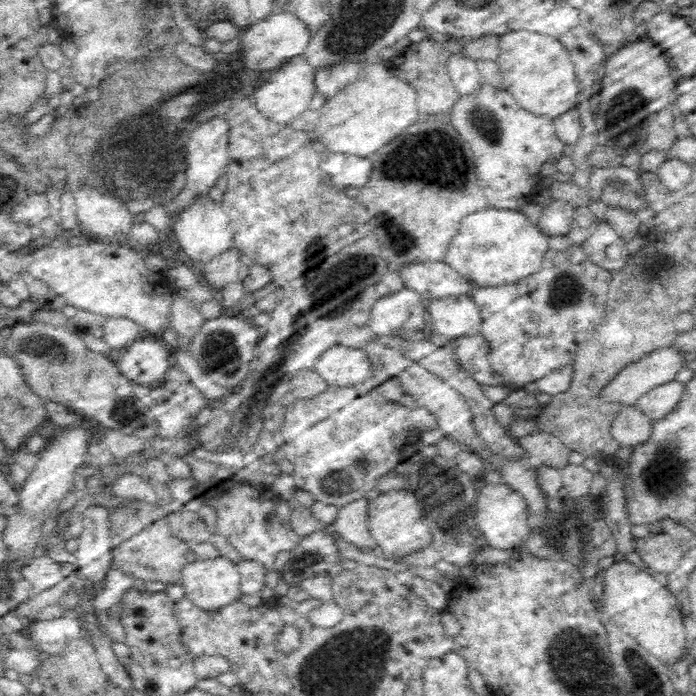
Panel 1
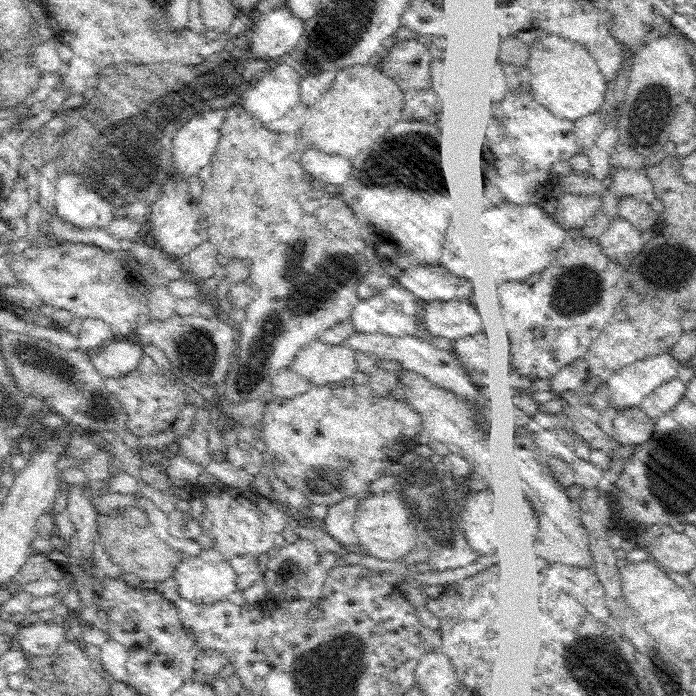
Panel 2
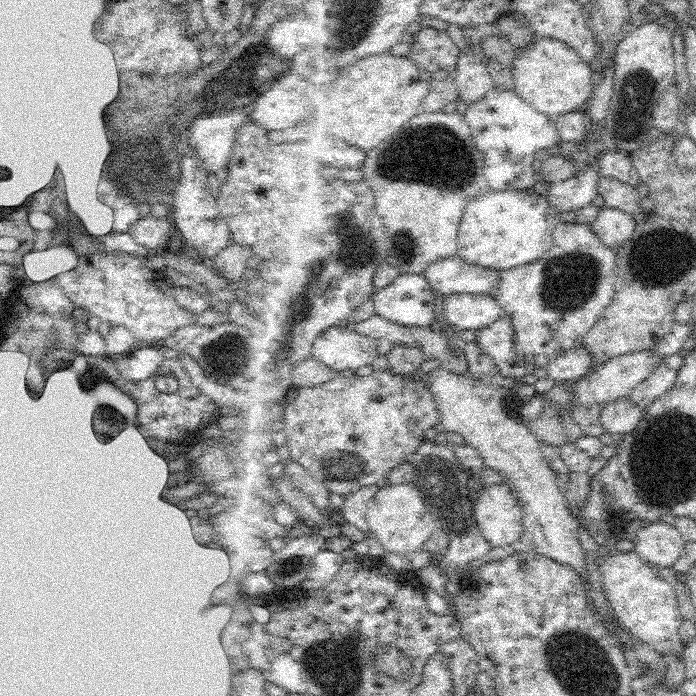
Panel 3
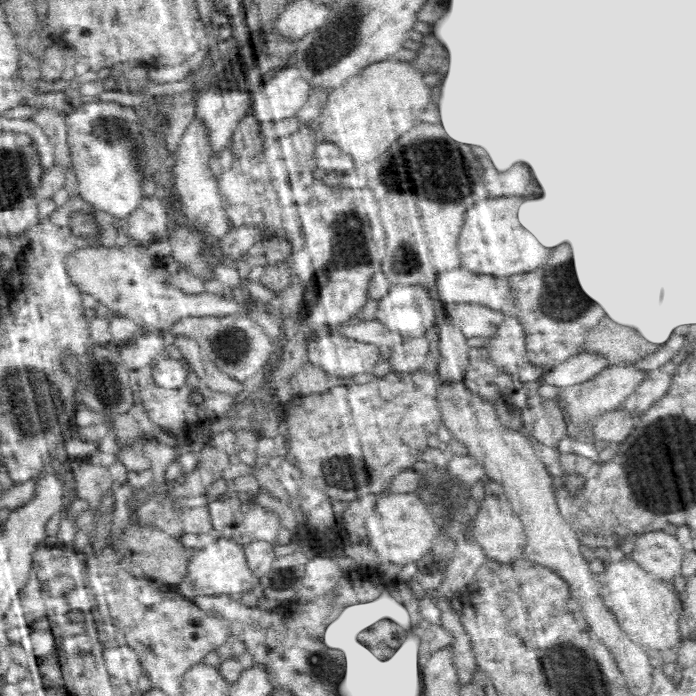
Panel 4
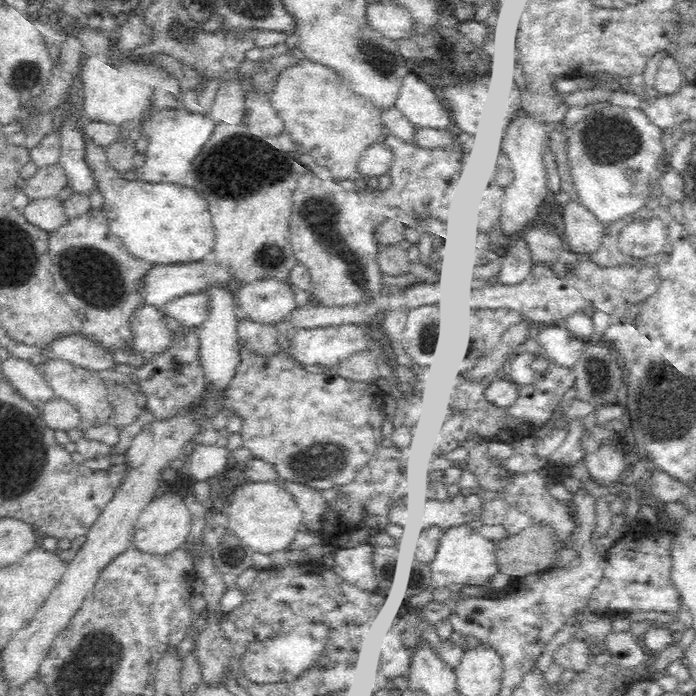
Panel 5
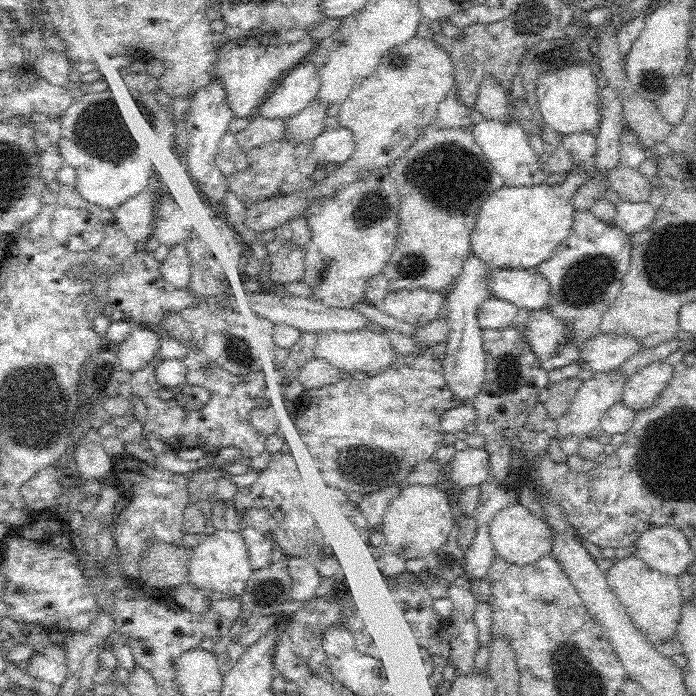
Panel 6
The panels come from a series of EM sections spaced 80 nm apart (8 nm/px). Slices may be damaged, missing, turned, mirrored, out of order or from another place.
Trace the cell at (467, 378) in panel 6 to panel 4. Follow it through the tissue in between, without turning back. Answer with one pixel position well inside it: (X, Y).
(453, 346)

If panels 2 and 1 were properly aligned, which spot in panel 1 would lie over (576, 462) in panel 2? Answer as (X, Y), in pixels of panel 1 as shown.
(566, 463)

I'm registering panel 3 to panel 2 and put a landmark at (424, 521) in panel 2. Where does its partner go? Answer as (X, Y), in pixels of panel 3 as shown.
(438, 511)

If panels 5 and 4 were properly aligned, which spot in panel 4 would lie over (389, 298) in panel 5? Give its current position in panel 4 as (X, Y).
(283, 308)

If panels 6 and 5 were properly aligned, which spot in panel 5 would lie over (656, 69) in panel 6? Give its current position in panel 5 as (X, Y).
(20, 61)

